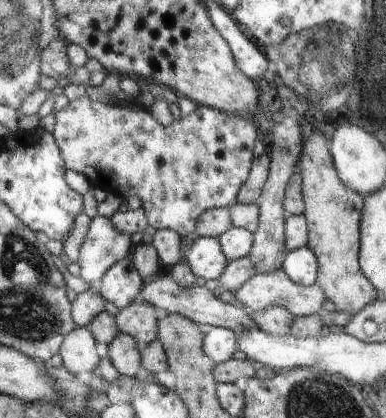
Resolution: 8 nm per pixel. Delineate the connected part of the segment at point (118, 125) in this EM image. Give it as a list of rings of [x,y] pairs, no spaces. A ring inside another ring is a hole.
[[[87,94],[84,97],[79,97],[79,99],[68,101],[61,111],[55,113],[55,120],[57,122],[55,123],[55,129],[53,129],[53,135],[68,172],[79,177],[84,176],[93,187],[101,188],[107,193],[116,193],[122,198],[127,198],[128,196],[137,197],[141,200],[141,207],[145,212],[145,219],[147,219],[149,226],[156,230],[169,229],[177,233],[179,237],[195,232],[199,217],[206,211],[214,208],[229,208],[232,204],[237,203],[240,189],[244,186],[244,182],[248,180],[249,173],[251,173],[251,161],[254,161],[253,145],[255,145],[255,139],[259,137],[257,129],[253,127],[253,123],[249,123],[249,119],[215,110],[208,106],[198,105],[196,111],[189,117],[175,119],[171,125],[163,126],[153,119],[149,110],[144,110],[140,106],[135,109],[129,109],[119,102],[106,105],[99,100],[91,101]]]

